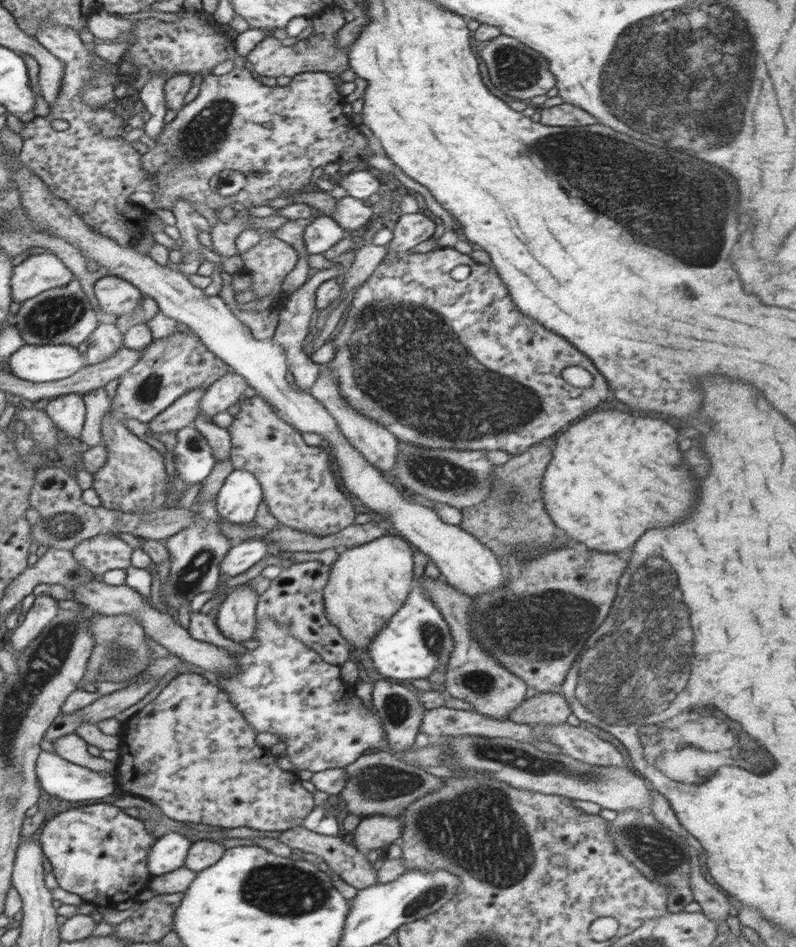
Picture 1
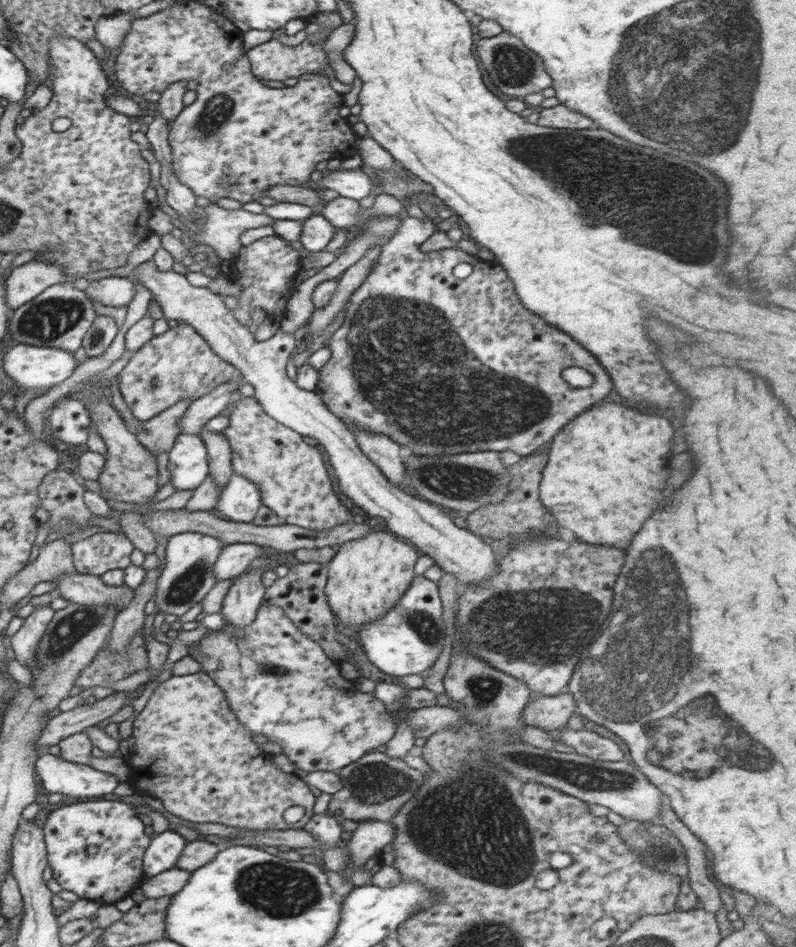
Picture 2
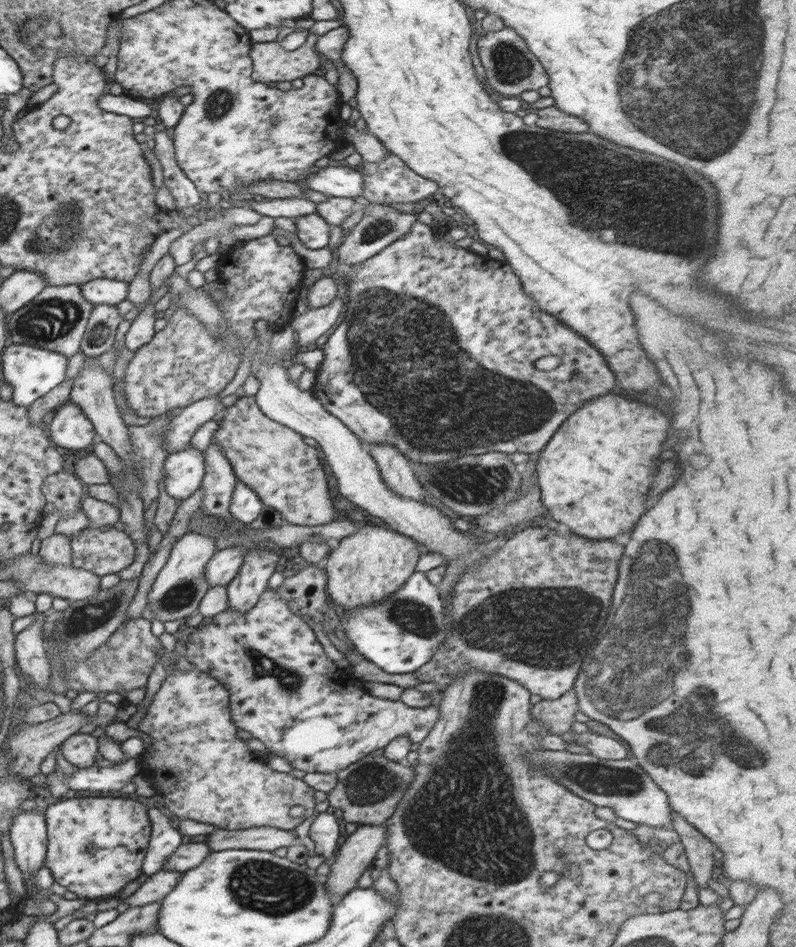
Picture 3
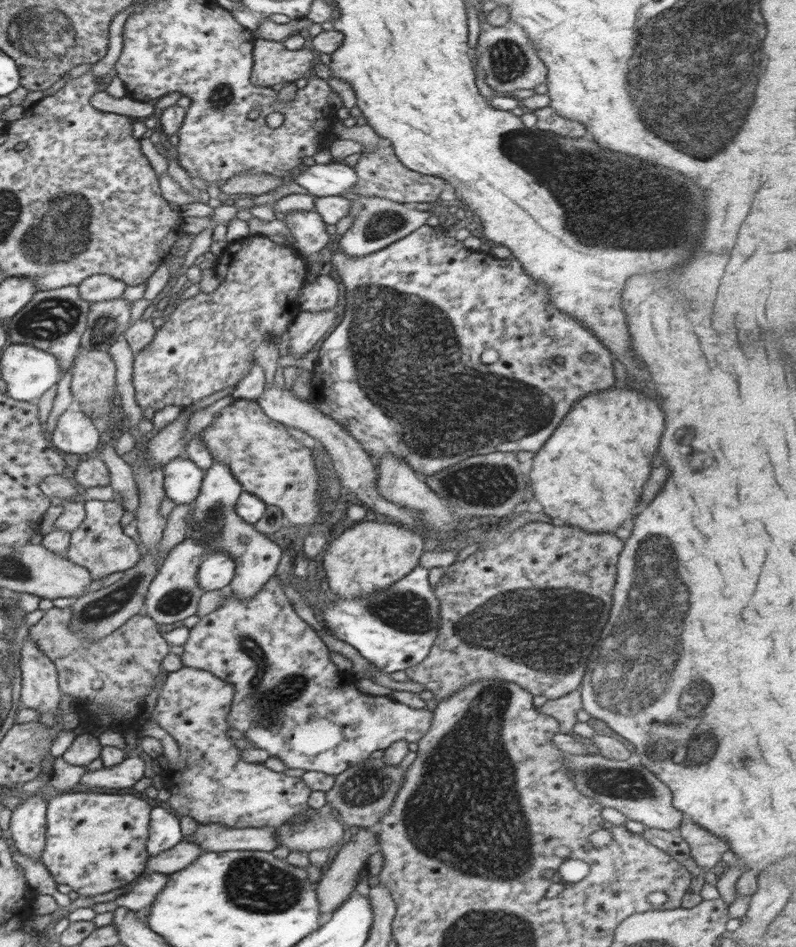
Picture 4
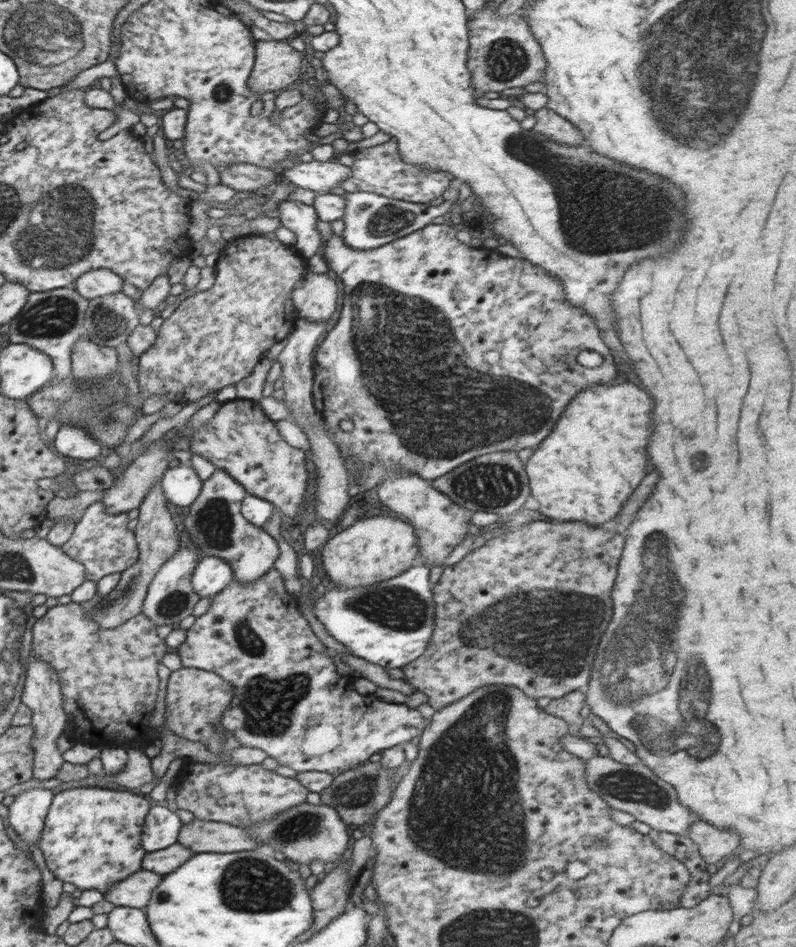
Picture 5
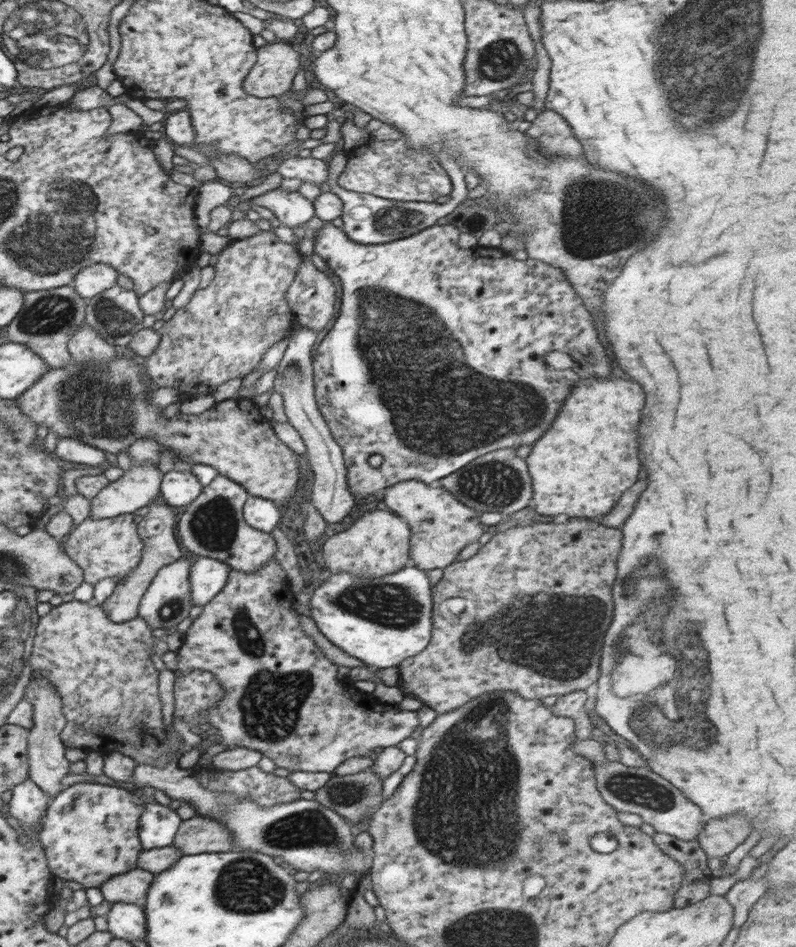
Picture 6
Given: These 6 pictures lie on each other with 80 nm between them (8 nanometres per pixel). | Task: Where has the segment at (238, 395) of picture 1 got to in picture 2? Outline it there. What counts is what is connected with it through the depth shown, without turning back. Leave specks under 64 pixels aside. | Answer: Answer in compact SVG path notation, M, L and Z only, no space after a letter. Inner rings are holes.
M230 379L230 382L220 384L210 394L193 400L180 419L179 434L188 433L199 435L201 428L211 418L220 415L222 410L226 410L227 407L233 404L232 394L234 393L239 393L239 388L236 388L233 379Z

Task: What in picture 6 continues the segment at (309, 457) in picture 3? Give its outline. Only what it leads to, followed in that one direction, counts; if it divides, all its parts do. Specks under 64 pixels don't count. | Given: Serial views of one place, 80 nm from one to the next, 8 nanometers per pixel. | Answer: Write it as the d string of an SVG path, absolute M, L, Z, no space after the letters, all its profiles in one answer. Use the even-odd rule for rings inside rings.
M120 356L117 359L116 363L113 365L101 366L98 367L96 365L89 365L88 367L81 368L80 364L76 364L71 361L69 366L66 369L49 369L49 371L44 375L40 376L40 380L34 383L32 387L28 388L18 399L15 400L15 404L22 409L24 414L27 414L36 424L45 425L50 430L54 431L58 438L60 437L74 437L78 440L83 440L86 444L90 446L99 448L100 450L106 451L109 457L114 457L121 450L125 448L129 448L129 446L135 440L140 440L142 437L147 437L148 435L152 435L159 444L159 451L163 450L162 445L165 447L174 449L176 452L176 456L182 457L182 461L188 464L200 463L207 464L211 467L214 467L218 474L227 476L230 480L241 484L250 494L250 496L260 497L263 499L268 499L274 502L275 504L288 504L288 498L296 492L296 486L298 484L298 480L300 480L300 471L298 471L298 458L299 454L294 453L292 449L290 449L281 439L278 438L276 433L274 433L273 423L265 418L265 416L261 413L261 409L256 406L252 400L249 399L230 399L224 400L213 406L211 409L204 411L198 415L186 415L186 414L177 414L174 417L166 418L162 417L162 411L164 408L156 407L156 405L150 404L151 402L151 393L152 388L148 387L148 379L146 376L146 371L144 368L138 367L138 360L134 360L134 362L130 361L122 361L120 360Z

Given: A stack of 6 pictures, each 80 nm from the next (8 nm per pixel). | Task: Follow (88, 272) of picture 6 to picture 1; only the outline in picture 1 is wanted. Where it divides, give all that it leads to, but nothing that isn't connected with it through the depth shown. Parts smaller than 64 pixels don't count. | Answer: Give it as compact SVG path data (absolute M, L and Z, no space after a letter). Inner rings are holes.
M113 275L98 280L94 284L94 294L100 309L116 318L132 316L142 297L138 288Z

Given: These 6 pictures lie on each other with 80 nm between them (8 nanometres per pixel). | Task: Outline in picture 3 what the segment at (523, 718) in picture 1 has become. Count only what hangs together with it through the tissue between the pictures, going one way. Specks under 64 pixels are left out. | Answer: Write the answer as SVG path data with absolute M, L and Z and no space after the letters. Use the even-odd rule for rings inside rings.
M572 688L560 698L542 699L531 706L532 719L542 721L542 725L554 735L563 735L576 722L574 714L579 710L576 691Z

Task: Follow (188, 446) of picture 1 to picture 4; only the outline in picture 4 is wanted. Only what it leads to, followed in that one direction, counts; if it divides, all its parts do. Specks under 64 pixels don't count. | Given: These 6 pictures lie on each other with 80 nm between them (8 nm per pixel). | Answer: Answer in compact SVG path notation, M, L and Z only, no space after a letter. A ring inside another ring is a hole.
M176 457L163 466L165 496L176 504L194 502L198 496L204 470L193 460Z

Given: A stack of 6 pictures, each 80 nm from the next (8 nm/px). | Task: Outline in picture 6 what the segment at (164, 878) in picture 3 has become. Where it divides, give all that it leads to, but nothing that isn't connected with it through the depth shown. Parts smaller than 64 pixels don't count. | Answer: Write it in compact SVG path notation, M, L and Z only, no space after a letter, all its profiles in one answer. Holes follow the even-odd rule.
M136 868L124 874L113 876L110 880L103 882L99 889L103 897L110 903L142 904L152 880L154 880L154 874Z

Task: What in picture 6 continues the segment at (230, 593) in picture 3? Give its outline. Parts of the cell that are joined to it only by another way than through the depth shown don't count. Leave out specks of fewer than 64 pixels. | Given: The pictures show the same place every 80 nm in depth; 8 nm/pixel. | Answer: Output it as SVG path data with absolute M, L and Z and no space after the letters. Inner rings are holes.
M217 474L180 516L177 530L183 545L195 557L215 558L240 572L262 568L275 556L277 544L271 534L260 532L245 521L243 506L249 498L249 492L241 484Z

